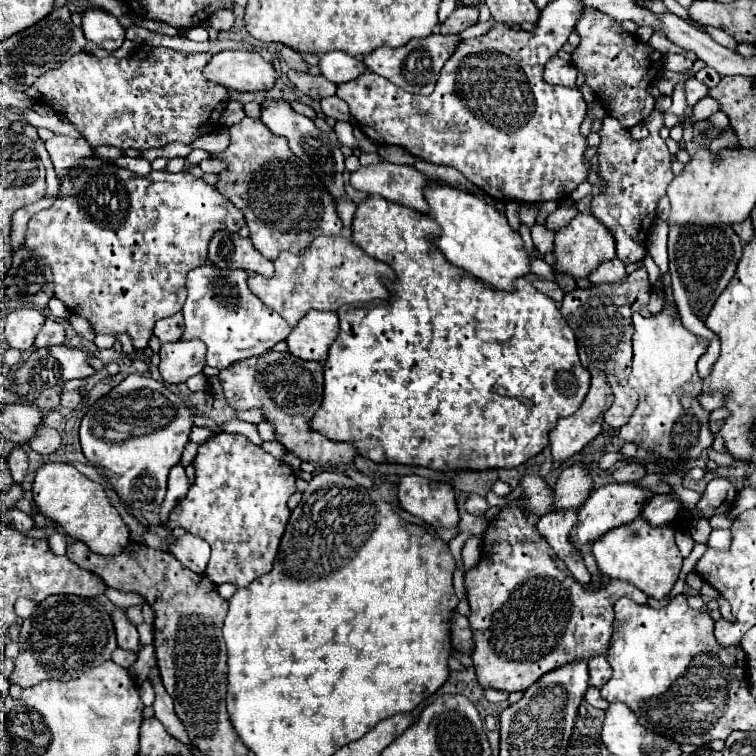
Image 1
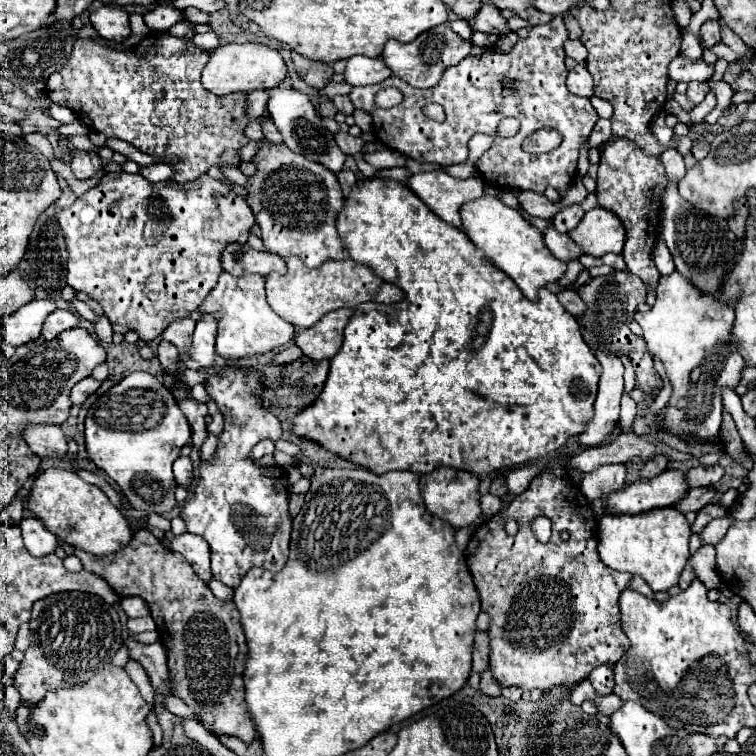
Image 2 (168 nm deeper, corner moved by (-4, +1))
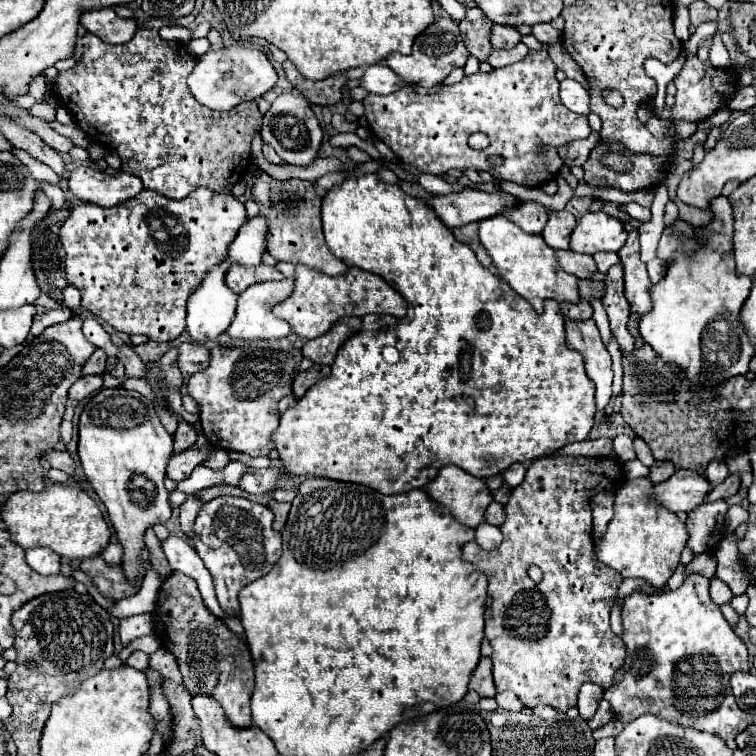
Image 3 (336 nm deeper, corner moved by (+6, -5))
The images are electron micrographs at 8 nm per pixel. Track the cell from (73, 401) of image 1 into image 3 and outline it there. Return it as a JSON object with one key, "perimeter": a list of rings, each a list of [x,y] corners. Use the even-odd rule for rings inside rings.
{"perimeter":[[[82,376],[68,390],[68,398],[70,400],[84,400],[86,396],[98,392],[100,388],[102,388],[102,378],[100,376]]]}

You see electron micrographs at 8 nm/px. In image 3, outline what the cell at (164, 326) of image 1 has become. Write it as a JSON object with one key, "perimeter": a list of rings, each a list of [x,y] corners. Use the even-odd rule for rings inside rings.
{"perimeter":[[[194,342],[178,344],[178,362],[176,362],[176,366],[180,368],[182,374],[192,376],[198,370],[204,370],[208,366],[208,358],[210,358],[210,350],[206,350],[200,344],[194,344]]]}

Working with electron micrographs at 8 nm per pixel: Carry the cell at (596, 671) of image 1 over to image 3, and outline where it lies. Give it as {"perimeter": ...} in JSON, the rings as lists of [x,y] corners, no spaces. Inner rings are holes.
{"perimeter":[[[586,682],[582,688],[580,688],[580,694],[578,694],[578,710],[580,710],[580,716],[584,720],[592,718],[596,708],[598,708],[598,702],[602,700],[602,692],[604,688],[596,686],[594,682]]]}

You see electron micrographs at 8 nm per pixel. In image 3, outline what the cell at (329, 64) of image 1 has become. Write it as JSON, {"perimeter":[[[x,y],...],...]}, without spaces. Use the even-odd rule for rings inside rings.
{"perimeter":[[[386,64],[368,66],[360,78],[360,86],[370,94],[392,94],[402,84],[404,82]]]}

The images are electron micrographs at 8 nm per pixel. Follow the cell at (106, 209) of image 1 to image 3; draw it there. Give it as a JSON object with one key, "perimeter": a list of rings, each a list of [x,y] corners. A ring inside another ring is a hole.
{"perimeter":[[[208,188],[194,190],[192,194],[188,194],[188,198],[182,198],[182,200],[172,200],[172,198],[164,198],[162,194],[156,194],[152,190],[142,190],[138,196],[124,200],[112,208],[94,206],[92,202],[82,202],[70,210],[70,216],[66,218],[66,222],[62,224],[60,234],[58,234],[60,242],[66,250],[66,280],[68,280],[68,284],[72,284],[80,290],[82,308],[92,312],[94,316],[98,316],[100,320],[104,320],[106,324],[116,328],[118,332],[124,332],[128,336],[144,334],[156,342],[170,342],[170,340],[176,340],[186,328],[186,302],[188,302],[190,294],[196,290],[196,286],[200,286],[200,282],[204,280],[208,270],[212,270],[214,266],[224,262],[224,258],[228,256],[228,246],[230,246],[232,238],[236,238],[236,234],[244,222],[246,222],[246,208],[238,198],[234,198],[230,192],[212,192]]]}

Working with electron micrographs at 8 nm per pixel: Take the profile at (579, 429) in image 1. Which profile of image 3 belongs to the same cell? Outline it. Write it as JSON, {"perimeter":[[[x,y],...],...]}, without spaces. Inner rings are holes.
{"perimeter":[[[592,318],[564,320],[566,342],[570,348],[584,354],[586,374],[596,384],[596,410],[604,410],[612,398],[612,360],[604,348],[598,328]]]}

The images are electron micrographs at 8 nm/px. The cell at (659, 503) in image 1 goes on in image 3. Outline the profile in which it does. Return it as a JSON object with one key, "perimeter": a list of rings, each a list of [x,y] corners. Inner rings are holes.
{"perimeter":[[[730,474],[720,486],[714,486],[714,488],[708,492],[708,496],[706,496],[704,502],[714,502],[714,500],[720,500],[720,498],[728,498],[728,496],[736,494],[738,488],[740,488],[740,478]]]}

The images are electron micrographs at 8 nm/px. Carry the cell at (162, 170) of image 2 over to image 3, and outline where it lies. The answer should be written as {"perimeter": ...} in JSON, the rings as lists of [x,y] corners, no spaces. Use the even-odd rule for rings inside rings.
{"perimeter":[[[80,166],[68,176],[70,192],[84,200],[94,202],[98,206],[114,206],[116,202],[124,202],[124,198],[132,198],[142,190],[140,178],[118,172],[114,176],[98,170],[94,166]]]}

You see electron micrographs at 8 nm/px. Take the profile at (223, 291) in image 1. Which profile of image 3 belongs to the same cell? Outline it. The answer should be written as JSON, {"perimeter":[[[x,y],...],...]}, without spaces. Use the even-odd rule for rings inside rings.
{"perimeter":[[[284,278],[280,282],[260,282],[260,284],[248,286],[244,292],[238,294],[236,316],[234,316],[232,324],[228,326],[226,334],[232,340],[278,340],[278,338],[286,338],[290,334],[290,326],[288,326],[288,322],[272,316],[272,306],[282,302],[290,292],[292,292],[292,278]]]}

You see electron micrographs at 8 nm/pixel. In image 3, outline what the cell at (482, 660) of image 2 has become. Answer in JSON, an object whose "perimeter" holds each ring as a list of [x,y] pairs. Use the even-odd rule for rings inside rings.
{"perimeter":[[[482,656],[476,670],[470,676],[470,684],[472,690],[476,690],[480,696],[496,696],[496,688],[494,688],[494,680],[492,680],[492,662],[488,656]]]}

